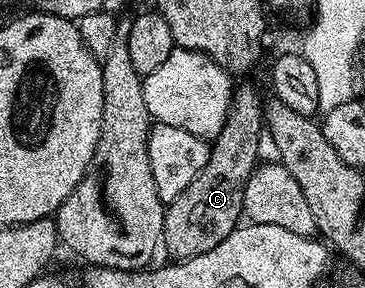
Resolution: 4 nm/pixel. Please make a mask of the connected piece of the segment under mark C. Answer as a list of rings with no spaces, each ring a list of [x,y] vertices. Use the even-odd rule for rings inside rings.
[[[240,83],[235,85],[230,110],[226,114],[226,122],[220,133],[211,141],[210,158],[206,162],[206,166],[202,166],[198,178],[194,178],[194,182],[190,182],[190,186],[186,186],[186,190],[182,190],[182,194],[178,194],[178,198],[167,201],[164,210],[162,244],[165,249],[168,247],[168,252],[172,255],[169,257],[187,258],[206,254],[206,250],[214,250],[214,246],[218,246],[218,242],[222,242],[222,238],[226,238],[226,234],[230,234],[241,223],[244,216],[246,182],[261,159],[260,141],[266,132],[264,106],[265,101],[260,100],[260,92],[254,85]]]

